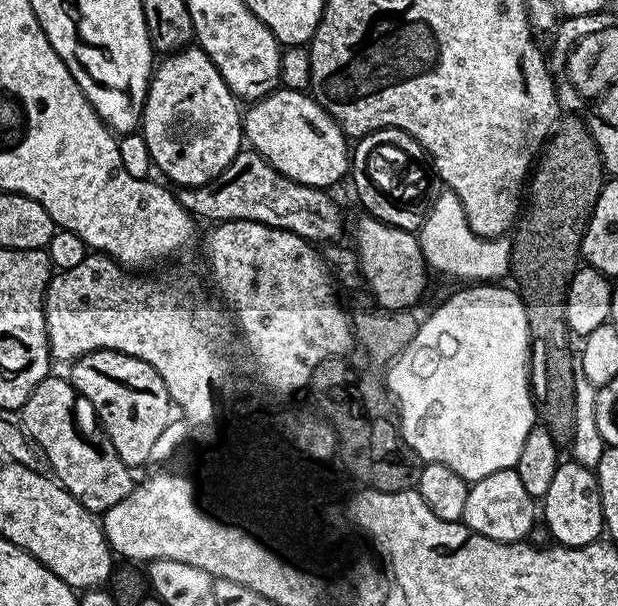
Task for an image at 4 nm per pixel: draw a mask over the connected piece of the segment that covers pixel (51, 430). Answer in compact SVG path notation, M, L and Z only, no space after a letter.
M67 377L43 378L34 392L30 392L30 400L26 400L26 404L18 411L20 423L38 444L38 448L46 452L48 468L55 481L87 510L103 512L114 508L118 500L126 500L126 496L130 496L134 485L133 471L124 463L122 456L118 456L108 437L101 437L101 442L96 443L84 438L83 432L76 427L75 416L72 415L76 410L76 402L78 403L76 389Z

